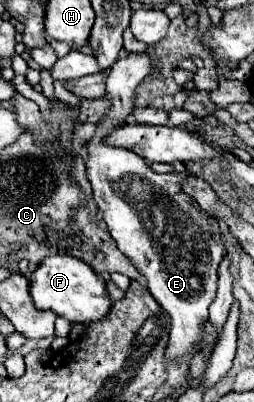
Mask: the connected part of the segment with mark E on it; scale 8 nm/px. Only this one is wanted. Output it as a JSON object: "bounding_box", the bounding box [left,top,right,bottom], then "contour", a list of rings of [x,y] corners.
{"bounding_box":[86,52,226,358],"contour":[[[146,52],[138,54],[122,54],[120,60],[110,68],[110,76],[106,82],[106,96],[112,100],[110,114],[98,124],[94,138],[88,142],[88,160],[86,160],[86,174],[94,190],[94,200],[100,208],[102,220],[108,226],[110,236],[116,240],[120,252],[132,260],[136,270],[148,280],[148,290],[156,302],[170,314],[172,318],[172,332],[170,344],[166,350],[168,358],[178,358],[184,354],[194,352],[194,342],[202,336],[202,322],[208,318],[208,306],[216,298],[216,280],[218,280],[218,264],[222,262],[226,250],[218,230],[218,220],[200,208],[196,200],[192,200],[184,190],[182,182],[188,172],[172,172],[172,174],[158,174],[154,172],[140,156],[128,152],[124,148],[112,148],[102,144],[104,136],[132,112],[132,98],[136,86],[152,72],[152,62]]]}

